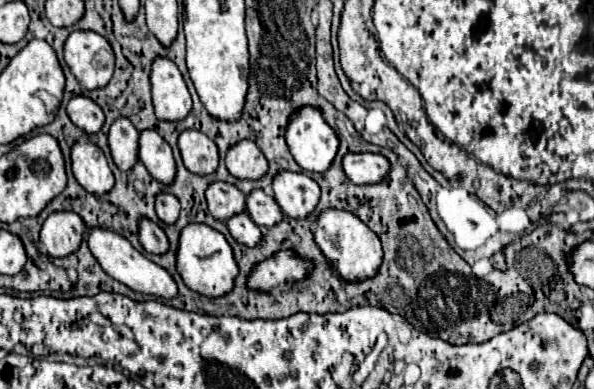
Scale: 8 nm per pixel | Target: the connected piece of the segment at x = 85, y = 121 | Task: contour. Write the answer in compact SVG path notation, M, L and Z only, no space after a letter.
M75 96L67 104L67 114L75 126L85 130L87 134L97 134L105 124L103 110L87 96Z

